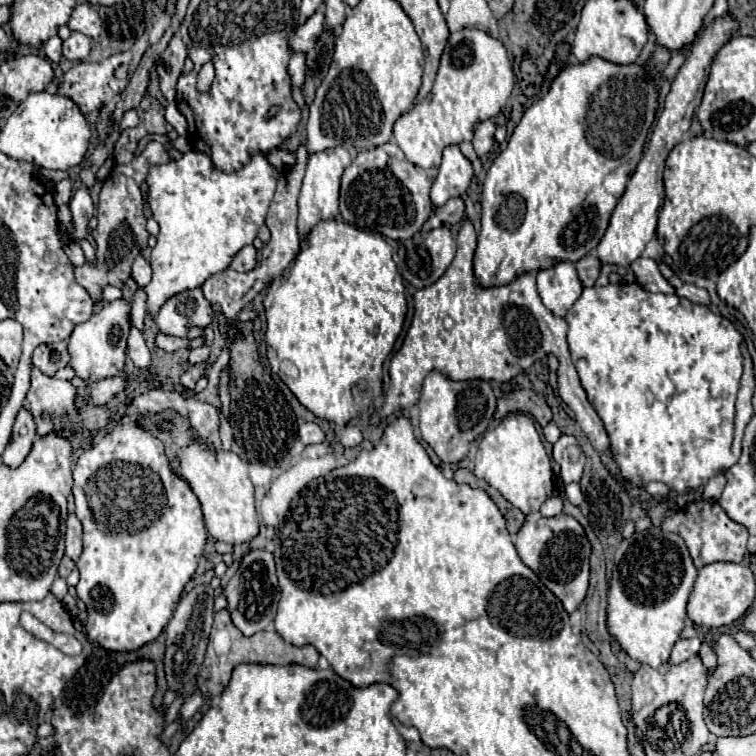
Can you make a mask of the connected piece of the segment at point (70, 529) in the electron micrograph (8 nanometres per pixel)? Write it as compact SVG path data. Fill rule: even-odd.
M69 514L67 518L67 534L65 534L65 556L69 556L73 562L79 560L81 554L81 522L75 514Z

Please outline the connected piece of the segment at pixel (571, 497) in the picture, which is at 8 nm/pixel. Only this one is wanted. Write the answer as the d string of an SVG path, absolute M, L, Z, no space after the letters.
M575 482L575 484L569 484L569 486L565 488L565 498L575 506L579 506L579 504L585 500L585 496L583 496L581 488L579 488L577 482Z

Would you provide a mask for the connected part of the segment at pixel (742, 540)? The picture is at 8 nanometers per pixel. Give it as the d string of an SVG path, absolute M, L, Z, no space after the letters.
M699 500L699 502L687 504L677 514L665 518L661 528L665 532L679 534L685 540L697 568L703 568L713 562L743 562L743 558L747 554L747 536L749 534L747 534L745 526L733 522L725 514L725 510L719 506L719 502L715 502L715 500Z

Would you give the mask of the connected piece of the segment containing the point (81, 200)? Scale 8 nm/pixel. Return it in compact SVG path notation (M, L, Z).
M79 188L73 194L69 206L71 206L71 212L73 212L73 238L85 238L87 236L89 218L95 212L95 206L93 206L93 200L89 196L89 190L87 188Z

